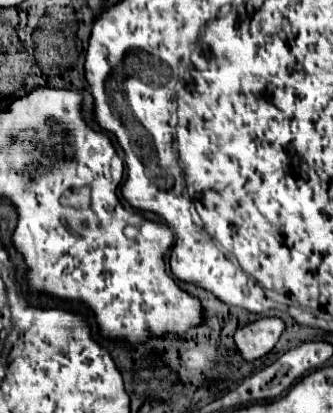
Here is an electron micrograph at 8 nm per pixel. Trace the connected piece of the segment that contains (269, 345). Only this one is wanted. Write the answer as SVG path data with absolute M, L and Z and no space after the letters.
M260 317L234 333L236 347L242 351L242 357L254 361L274 349L280 335L284 333L286 323L280 317Z

